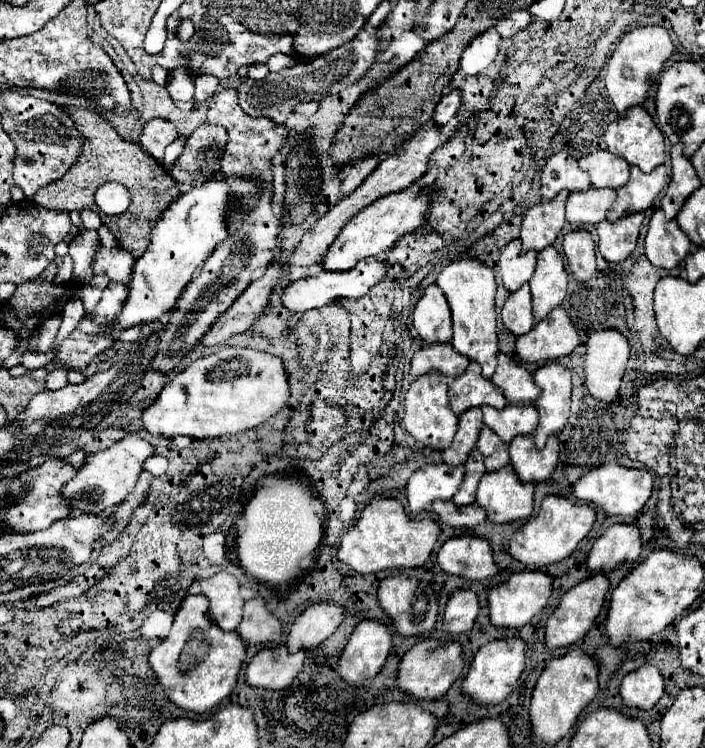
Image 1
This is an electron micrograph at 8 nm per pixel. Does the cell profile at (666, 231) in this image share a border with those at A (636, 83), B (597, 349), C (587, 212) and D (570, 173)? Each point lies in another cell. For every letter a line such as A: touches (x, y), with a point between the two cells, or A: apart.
A: apart
B: apart
C: apart
D: apart

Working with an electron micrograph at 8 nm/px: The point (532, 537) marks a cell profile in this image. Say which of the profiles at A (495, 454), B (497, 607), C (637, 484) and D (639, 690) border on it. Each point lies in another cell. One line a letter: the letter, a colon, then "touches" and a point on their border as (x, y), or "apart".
A: apart
B: touches (532, 568)
C: touches (585, 502)
D: apart

